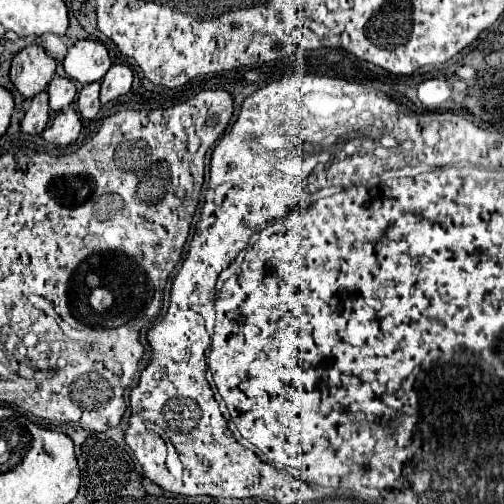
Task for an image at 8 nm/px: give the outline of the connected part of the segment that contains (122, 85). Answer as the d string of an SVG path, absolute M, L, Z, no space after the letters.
M113 64L101 82L101 102L107 104L129 92L133 84L133 72L125 64Z

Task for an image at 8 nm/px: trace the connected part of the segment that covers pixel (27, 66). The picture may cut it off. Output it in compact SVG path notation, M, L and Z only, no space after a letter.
M31 44L15 54L11 62L11 82L23 94L23 98L33 98L47 88L47 82L55 74L57 62L45 52L43 46Z

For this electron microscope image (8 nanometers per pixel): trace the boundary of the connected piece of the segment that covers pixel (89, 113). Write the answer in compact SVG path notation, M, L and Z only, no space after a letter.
M91 82L87 86L83 86L83 90L79 92L79 112L83 118L93 120L101 108L99 102L99 82Z

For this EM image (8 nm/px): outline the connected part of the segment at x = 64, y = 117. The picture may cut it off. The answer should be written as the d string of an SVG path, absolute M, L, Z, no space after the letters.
M67 106L61 112L57 112L53 122L43 130L43 138L55 146L67 146L77 140L79 132L81 132L81 120L77 112L71 106Z

